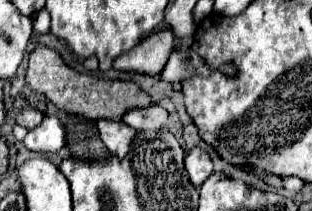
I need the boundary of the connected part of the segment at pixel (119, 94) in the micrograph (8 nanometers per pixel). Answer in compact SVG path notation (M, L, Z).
M36 46L30 52L26 82L32 90L42 92L48 100L52 100L60 110L80 114L90 120L98 120L98 118L122 120L124 112L128 112L130 108L150 106L150 96L138 84L134 84L130 80L126 80L126 82L108 80L108 78L98 78L98 76L76 72L62 60L62 56L56 50L52 50L48 46Z

